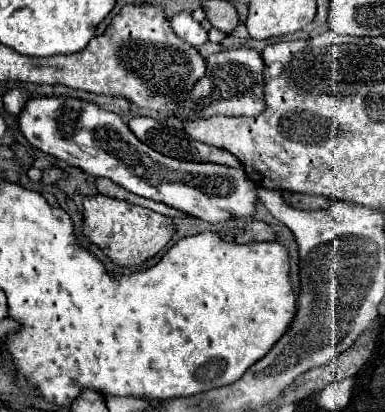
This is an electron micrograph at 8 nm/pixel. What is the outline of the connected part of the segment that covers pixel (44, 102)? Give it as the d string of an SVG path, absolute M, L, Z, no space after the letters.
M35 96L29 98L19 112L17 118L19 132L27 138L31 146L37 150L51 154L69 166L75 166L95 178L109 178L117 186L141 196L149 198L155 202L163 202L191 218L217 224L217 222L227 222L231 218L251 218L255 214L257 206L257 184L249 180L245 174L243 166L231 168L231 166L221 166L221 164L211 164L211 162L185 162L185 160L175 160L169 156L163 156L155 150L151 150L147 144L137 140L137 136L129 130L129 126L121 120L119 114L113 114L95 102L81 100L81 98L71 98L71 96Z

